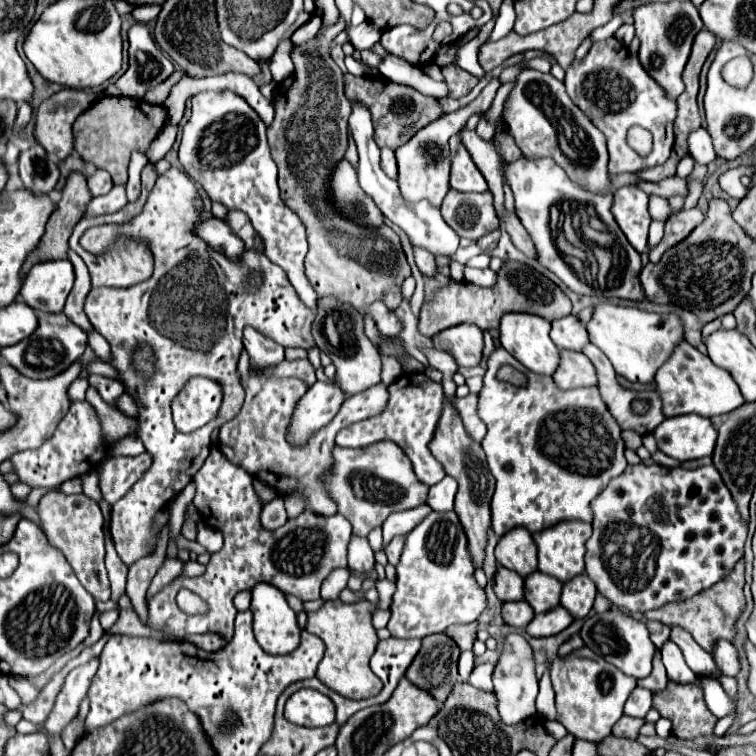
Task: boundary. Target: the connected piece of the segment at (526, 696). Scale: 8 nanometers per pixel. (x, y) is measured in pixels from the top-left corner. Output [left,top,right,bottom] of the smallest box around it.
[493,634,537,726]

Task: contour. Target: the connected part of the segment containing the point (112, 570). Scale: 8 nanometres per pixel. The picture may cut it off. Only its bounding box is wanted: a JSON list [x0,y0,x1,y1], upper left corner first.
[105,538,127,600]

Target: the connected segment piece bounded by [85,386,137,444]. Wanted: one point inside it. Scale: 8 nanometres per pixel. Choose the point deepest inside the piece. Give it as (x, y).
(115, 425)

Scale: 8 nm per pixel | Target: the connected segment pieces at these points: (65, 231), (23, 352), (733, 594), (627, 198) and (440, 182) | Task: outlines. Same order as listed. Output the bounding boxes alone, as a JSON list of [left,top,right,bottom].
[[23,172,91,274],[1,312,87,380],[645,560,745,652],[611,186,651,252],[395,78,499,206]]

